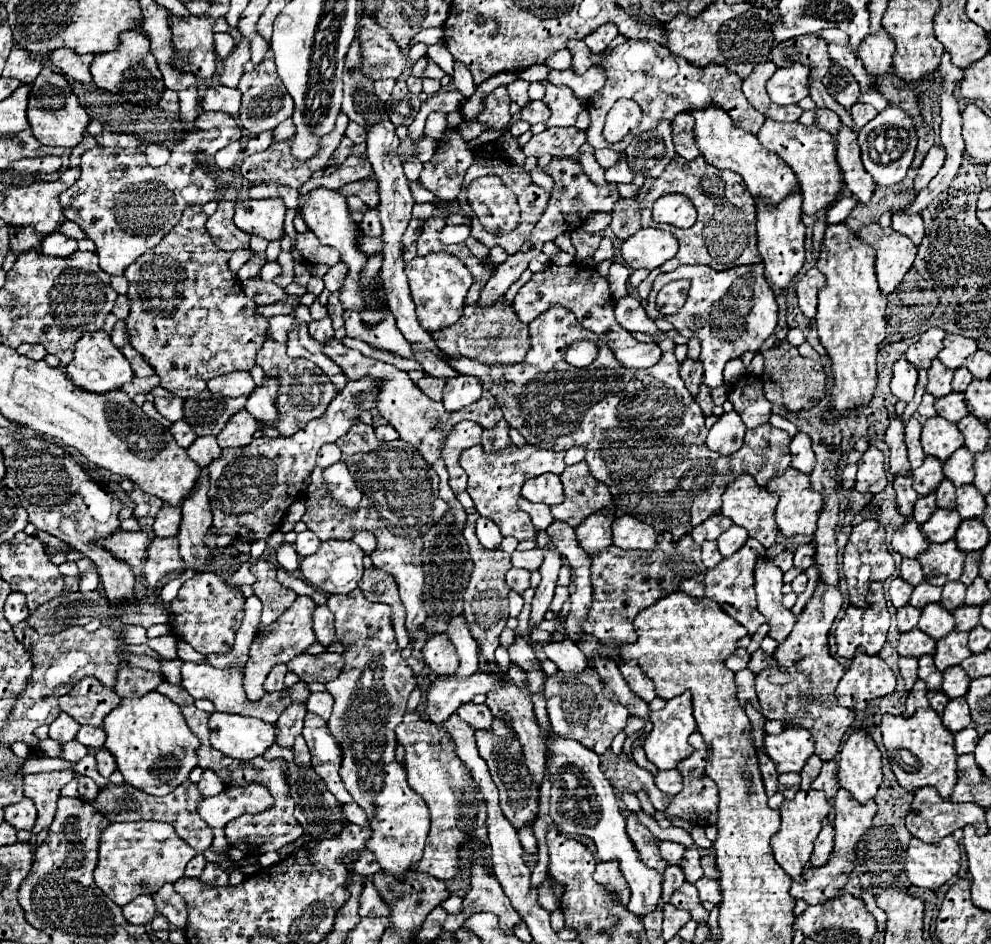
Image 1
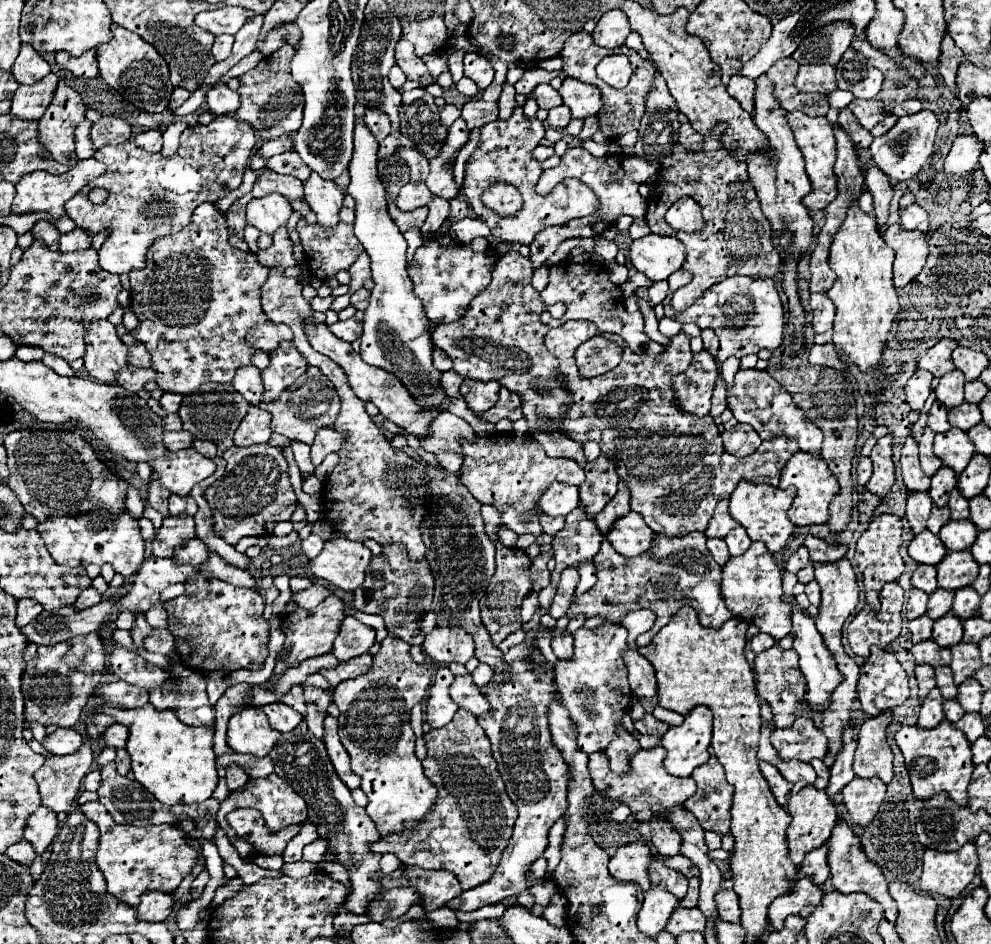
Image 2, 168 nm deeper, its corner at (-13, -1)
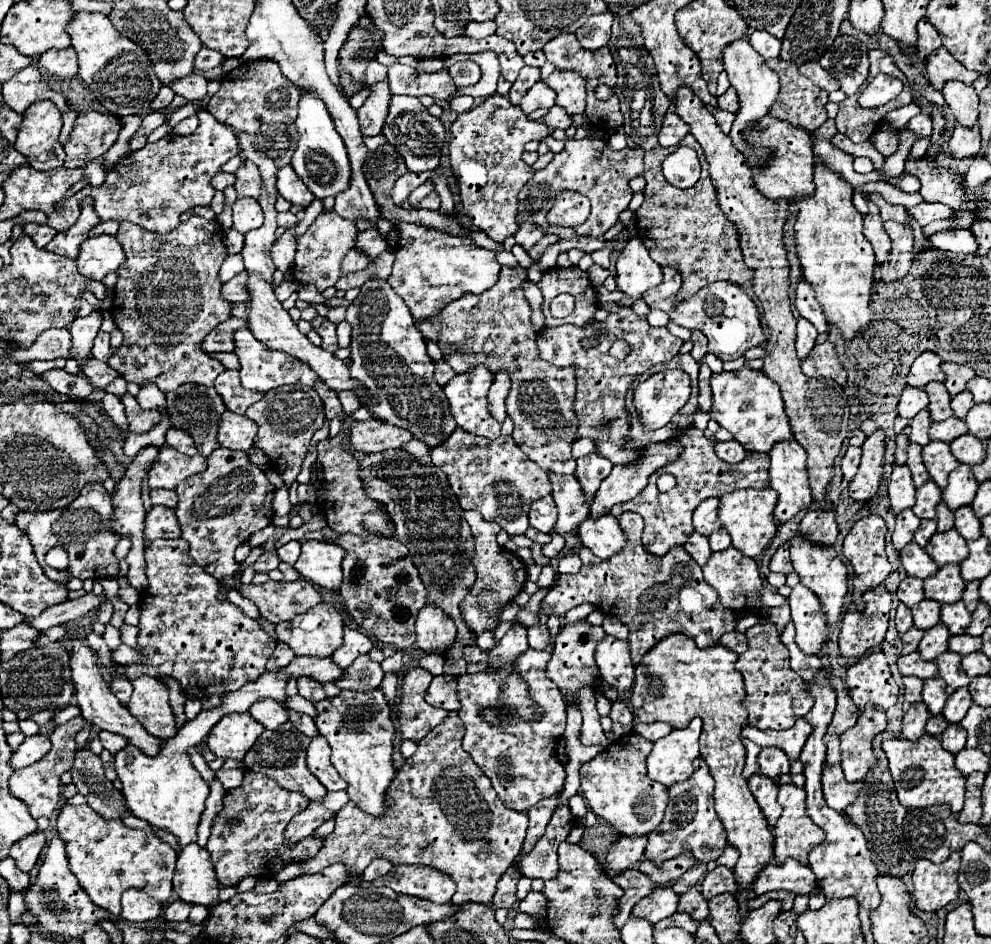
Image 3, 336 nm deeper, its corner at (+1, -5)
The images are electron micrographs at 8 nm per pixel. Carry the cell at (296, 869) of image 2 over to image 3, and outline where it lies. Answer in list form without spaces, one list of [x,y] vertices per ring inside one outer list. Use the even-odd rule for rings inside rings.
[[[450,713],[446,721],[434,727],[418,743],[418,751],[408,759],[408,763],[398,769],[394,787],[390,789],[390,811],[384,817],[372,817],[360,813],[360,809],[352,801],[348,801],[334,815],[336,827],[324,839],[318,855],[300,863],[302,873],[312,875],[328,865],[342,863],[348,869],[348,877],[354,879],[354,875],[360,875],[372,863],[372,859],[384,857],[392,865],[426,865],[450,875],[450,879],[456,883],[456,895],[452,897],[454,903],[490,903],[498,879],[502,877],[506,867],[516,859],[522,847],[528,829],[528,817],[504,807],[504,803],[492,789],[490,779],[472,761],[472,757],[462,751],[462,735],[464,723],[456,713]],[[438,781],[444,783],[442,789],[438,789]]]

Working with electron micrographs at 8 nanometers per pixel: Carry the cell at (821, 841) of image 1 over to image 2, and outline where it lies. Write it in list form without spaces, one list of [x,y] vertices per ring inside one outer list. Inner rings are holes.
[[[822,845],[820,849],[808,853],[804,857],[804,863],[800,865],[800,869],[796,873],[796,879],[810,877],[816,885],[822,885],[830,877],[830,869],[828,869],[828,863],[826,863],[826,855],[828,855],[828,845]]]

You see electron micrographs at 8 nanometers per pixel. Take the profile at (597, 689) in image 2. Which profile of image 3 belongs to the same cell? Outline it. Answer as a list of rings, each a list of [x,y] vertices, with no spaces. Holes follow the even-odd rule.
[[[586,619],[582,621],[576,621],[576,623],[570,623],[570,625],[564,625],[562,631],[556,635],[554,639],[554,653],[552,653],[552,659],[548,661],[548,667],[546,667],[546,675],[548,679],[552,679],[564,701],[566,703],[580,703],[578,701],[578,691],[580,687],[590,687],[592,691],[600,691],[598,689],[598,665],[596,665],[596,659],[594,659],[594,653],[596,653],[596,647],[598,643],[606,637],[604,629],[602,627],[594,627],[590,625]]]

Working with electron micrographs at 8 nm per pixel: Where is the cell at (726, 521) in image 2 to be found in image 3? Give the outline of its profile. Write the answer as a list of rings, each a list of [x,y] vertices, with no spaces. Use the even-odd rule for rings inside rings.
[[[710,497],[706,501],[700,503],[700,507],[694,511],[694,529],[700,533],[700,535],[712,535],[714,531],[720,529],[720,523],[718,523],[718,499],[716,497]]]

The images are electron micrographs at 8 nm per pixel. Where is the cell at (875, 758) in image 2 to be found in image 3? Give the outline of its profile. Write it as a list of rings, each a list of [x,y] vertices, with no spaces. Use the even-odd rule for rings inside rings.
[[[866,707],[866,711],[858,717],[858,723],[850,727],[840,737],[840,755],[842,769],[846,781],[856,783],[866,777],[870,767],[874,767],[876,757],[872,751],[872,739],[876,733],[886,729],[886,715],[874,707]]]

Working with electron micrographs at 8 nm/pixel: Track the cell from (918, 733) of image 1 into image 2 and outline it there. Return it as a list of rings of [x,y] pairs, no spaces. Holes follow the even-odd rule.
[[[944,719],[934,729],[920,729],[916,725],[914,727],[902,727],[894,735],[894,741],[906,759],[906,769],[908,769],[916,799],[926,801],[932,795],[944,791],[958,805],[968,805],[970,797],[968,797],[966,789],[970,785],[970,775],[974,771],[974,763],[970,757],[970,743],[964,739],[964,733],[956,731],[956,727]]]

